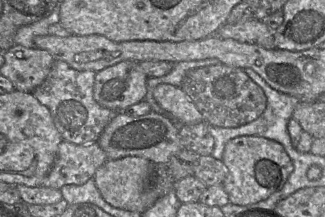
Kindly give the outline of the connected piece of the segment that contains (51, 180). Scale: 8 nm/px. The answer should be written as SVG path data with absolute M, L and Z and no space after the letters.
M62 141L57 157L42 186L61 189L64 185L83 185L108 160L98 141L77 145Z

